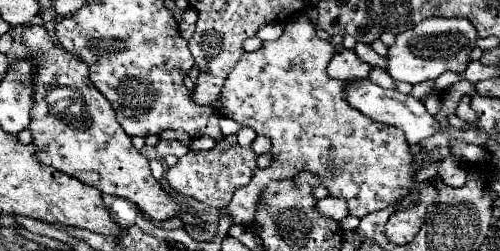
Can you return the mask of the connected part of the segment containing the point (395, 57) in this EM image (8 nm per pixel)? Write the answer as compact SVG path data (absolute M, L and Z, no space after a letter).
M430 17L426 21L420 21L414 29L404 31L396 37L396 43L390 47L390 55L388 55L388 73L394 81L406 81L412 85L422 81L434 81L444 71L464 73L470 63L472 35L476 47L478 35L472 21L468 19Z

